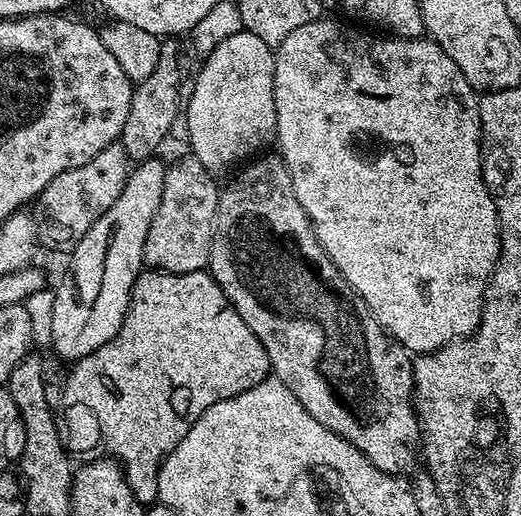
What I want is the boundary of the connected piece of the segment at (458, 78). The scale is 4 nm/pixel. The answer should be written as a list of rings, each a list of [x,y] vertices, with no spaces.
[[[320,17],[317,21],[309,21],[309,25],[301,25],[301,29],[293,29],[293,33],[289,33],[289,37],[285,37],[285,41],[281,41],[275,51],[275,104],[277,105],[275,139],[277,144],[279,143],[277,151],[278,154],[283,156],[285,165],[289,169],[289,177],[293,181],[293,193],[297,197],[297,201],[301,201],[301,209],[305,209],[305,213],[311,218],[317,241],[325,249],[325,253],[331,258],[333,265],[337,265],[337,269],[345,277],[345,281],[349,281],[351,288],[363,298],[365,305],[371,310],[371,316],[382,325],[384,331],[396,343],[399,343],[407,352],[414,353],[416,356],[428,355],[430,351],[441,349],[455,339],[466,339],[468,335],[472,335],[479,328],[485,289],[499,260],[499,214],[493,205],[493,197],[483,180],[483,130],[479,120],[480,96],[475,88],[469,85],[469,81],[465,81],[465,73],[461,73],[461,69],[457,69],[453,57],[449,57],[449,53],[445,53],[445,49],[438,47],[434,39],[430,37],[417,39],[386,37],[387,39],[382,39],[379,36],[382,34],[371,33],[375,35],[366,35],[363,31],[354,31],[353,28],[346,27],[346,25],[351,26],[346,22],[343,22],[343,24],[338,23],[338,21],[343,22],[335,17]]]

